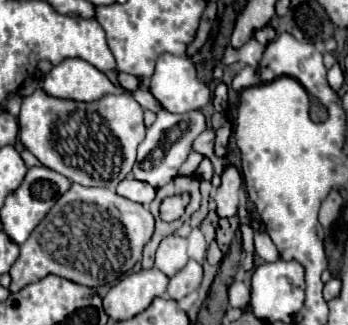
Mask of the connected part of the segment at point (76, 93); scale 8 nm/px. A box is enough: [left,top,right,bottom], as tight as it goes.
[43,59,121,101]

